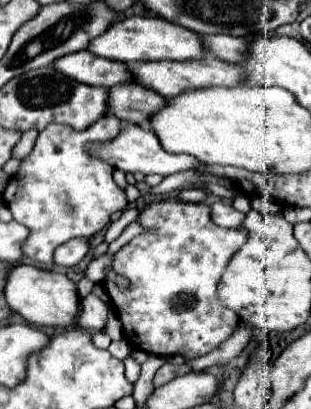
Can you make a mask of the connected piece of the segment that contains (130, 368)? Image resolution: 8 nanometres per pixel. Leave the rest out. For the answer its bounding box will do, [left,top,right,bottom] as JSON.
[123,355,141,383]

